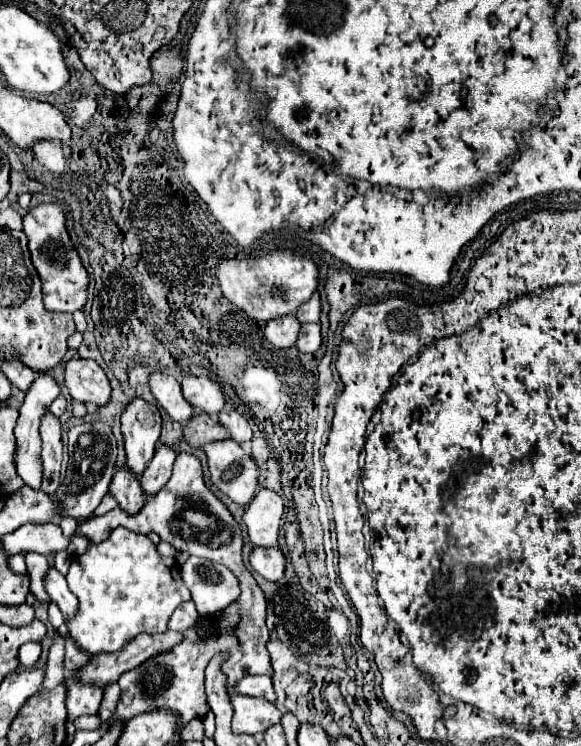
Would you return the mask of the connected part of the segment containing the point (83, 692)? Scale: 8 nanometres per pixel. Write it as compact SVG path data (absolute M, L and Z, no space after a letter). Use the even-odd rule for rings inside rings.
M79 676L67 678L65 684L67 684L65 706L67 706L69 722L73 722L77 716L83 716L83 714L97 714L103 698L103 690L99 686L81 684Z

